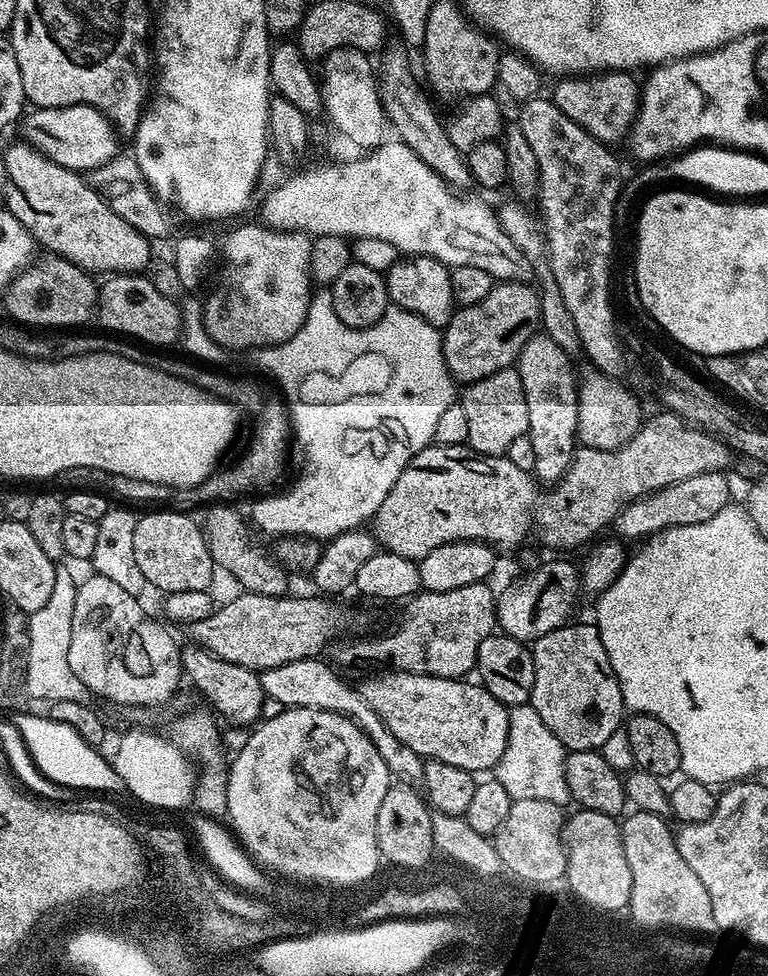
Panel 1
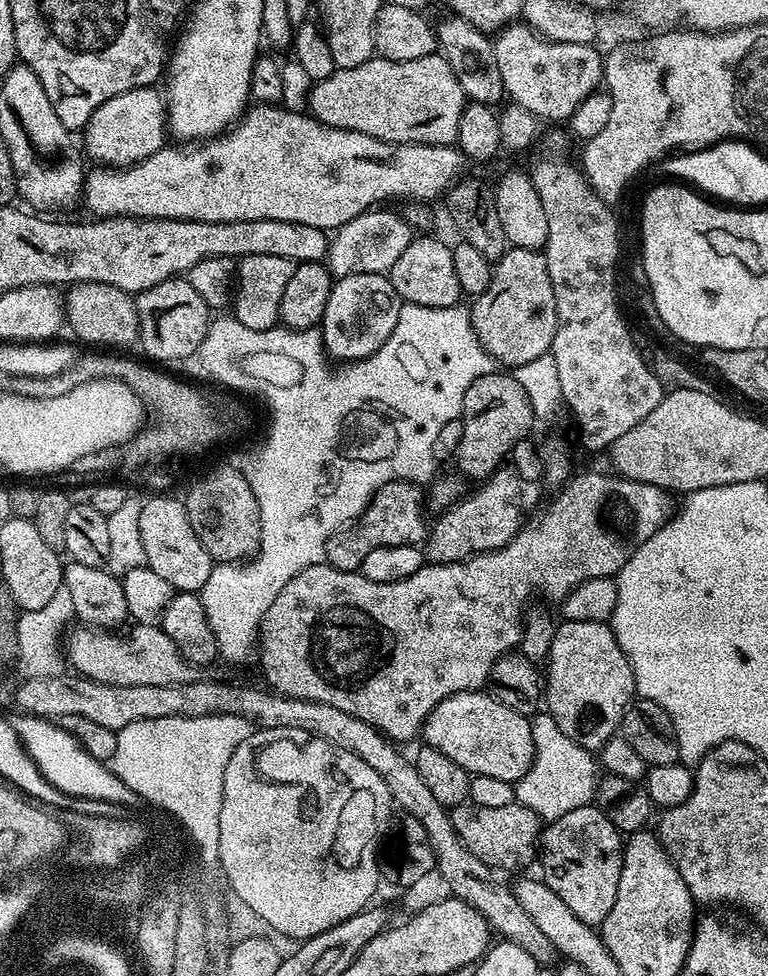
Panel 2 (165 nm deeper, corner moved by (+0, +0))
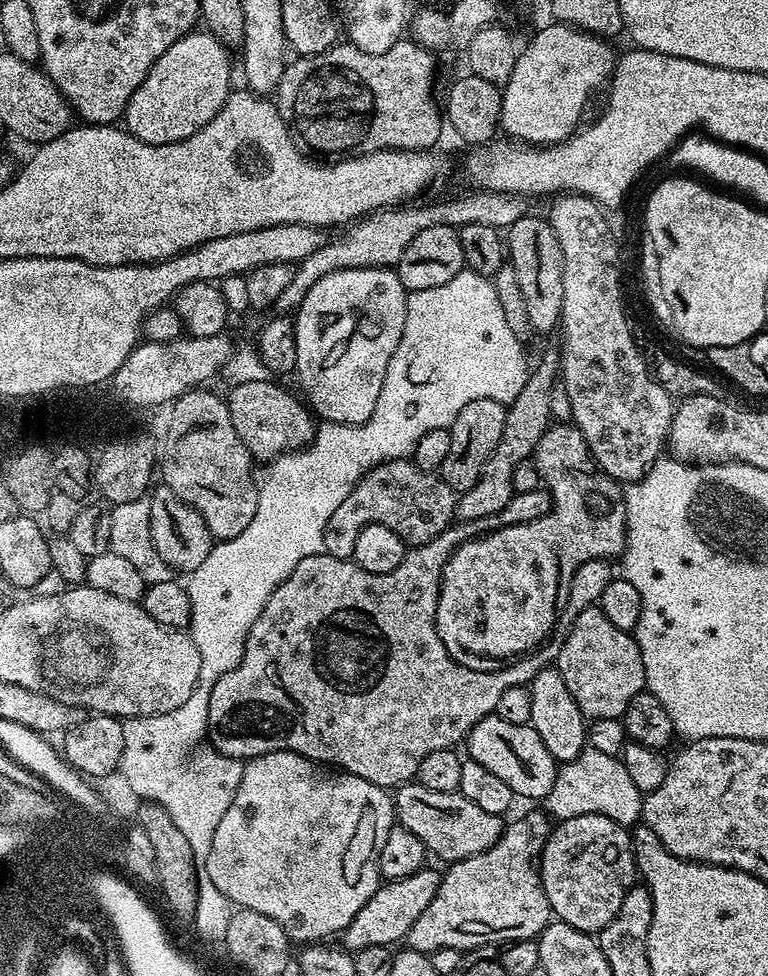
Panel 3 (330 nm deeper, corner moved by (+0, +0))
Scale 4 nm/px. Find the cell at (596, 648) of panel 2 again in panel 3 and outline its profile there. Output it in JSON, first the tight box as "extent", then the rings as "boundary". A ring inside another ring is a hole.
{"extent":[554,606,646,721],"boundary":[[[599,606],[582,610],[578,618],[574,618],[554,666],[566,682],[566,690],[574,694],[578,710],[582,710],[589,721],[598,718],[621,719],[626,706],[630,706],[630,698],[646,688],[642,654],[636,645],[635,635],[618,630],[618,626],[606,618]]]}

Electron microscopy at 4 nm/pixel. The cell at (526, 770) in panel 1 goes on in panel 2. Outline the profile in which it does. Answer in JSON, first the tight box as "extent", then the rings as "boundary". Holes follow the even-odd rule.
{"extent":[516,710,598,822],"boundary":[[[541,710],[531,717],[534,734],[534,762],[524,777],[516,781],[516,803],[534,810],[541,821],[551,822],[562,818],[562,814],[570,814],[570,810],[578,810],[582,806],[592,804],[598,792],[598,760],[589,749],[578,746],[578,742],[566,738],[562,730],[558,730],[558,722]]]}

